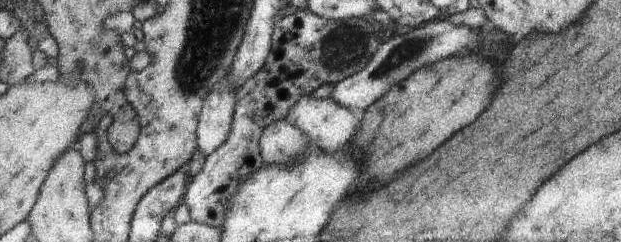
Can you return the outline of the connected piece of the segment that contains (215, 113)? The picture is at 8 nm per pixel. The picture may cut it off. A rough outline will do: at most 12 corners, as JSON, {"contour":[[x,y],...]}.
{"contour":[[213,89],[198,123],[205,157],[229,139],[237,89]]}

